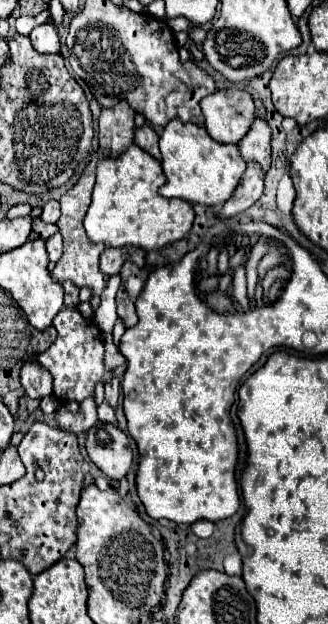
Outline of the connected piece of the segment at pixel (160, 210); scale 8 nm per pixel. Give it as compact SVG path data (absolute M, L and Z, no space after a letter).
M137 144L129 146L117 160L103 158L97 164L93 200L85 216L87 236L107 246L139 246L143 250L159 250L185 238L193 226L193 208L185 200L163 198L159 194L163 184L165 174L161 162Z

